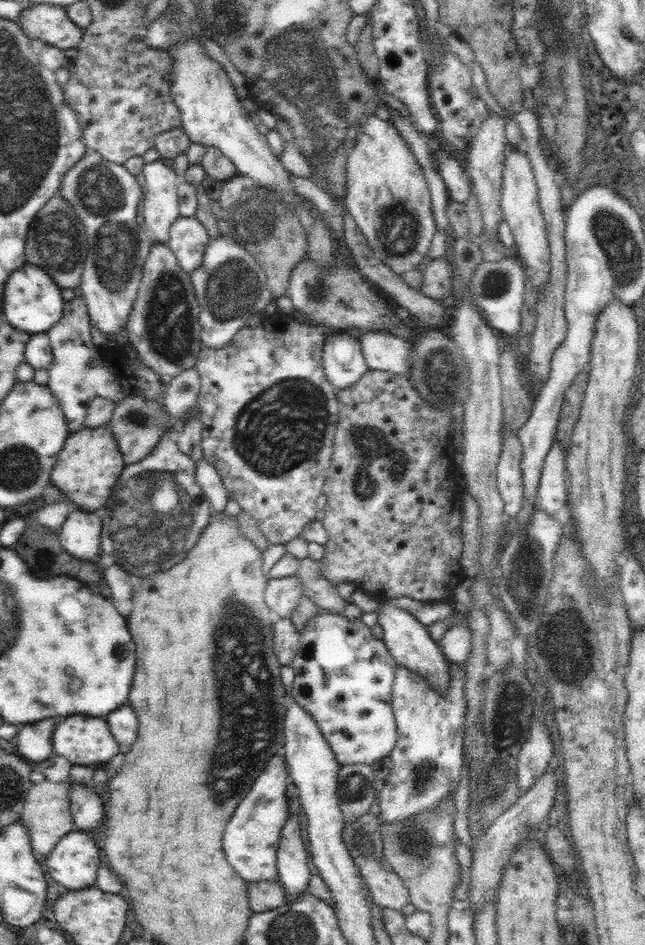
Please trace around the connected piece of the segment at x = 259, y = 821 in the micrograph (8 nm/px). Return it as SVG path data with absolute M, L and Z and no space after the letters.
M281 753L275 754L266 768L257 776L248 796L238 804L224 832L224 852L232 868L246 880L258 882L278 879L277 848L282 827L288 818L287 784L290 780L287 761Z

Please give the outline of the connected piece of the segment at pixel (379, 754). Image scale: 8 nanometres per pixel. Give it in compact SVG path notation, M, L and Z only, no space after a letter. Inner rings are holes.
M320 611L309 619L300 634L298 652L290 665L294 669L295 679L288 688L288 694L312 715L338 762L341 765L371 765L390 756L399 737L391 705L392 685L398 664L383 639L377 639L372 634L372 628L365 626L362 619L348 619L344 615L326 611Z

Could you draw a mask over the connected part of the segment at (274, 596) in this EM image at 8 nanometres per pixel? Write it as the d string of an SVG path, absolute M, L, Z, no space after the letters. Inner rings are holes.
M297 574L277 579L269 578L265 588L265 602L269 609L278 613L282 619L291 619L304 593L304 584Z

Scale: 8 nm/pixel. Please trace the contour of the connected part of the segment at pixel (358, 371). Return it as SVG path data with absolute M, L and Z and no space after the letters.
M333 332L323 344L323 367L336 390L354 386L368 372L360 341L348 333Z

